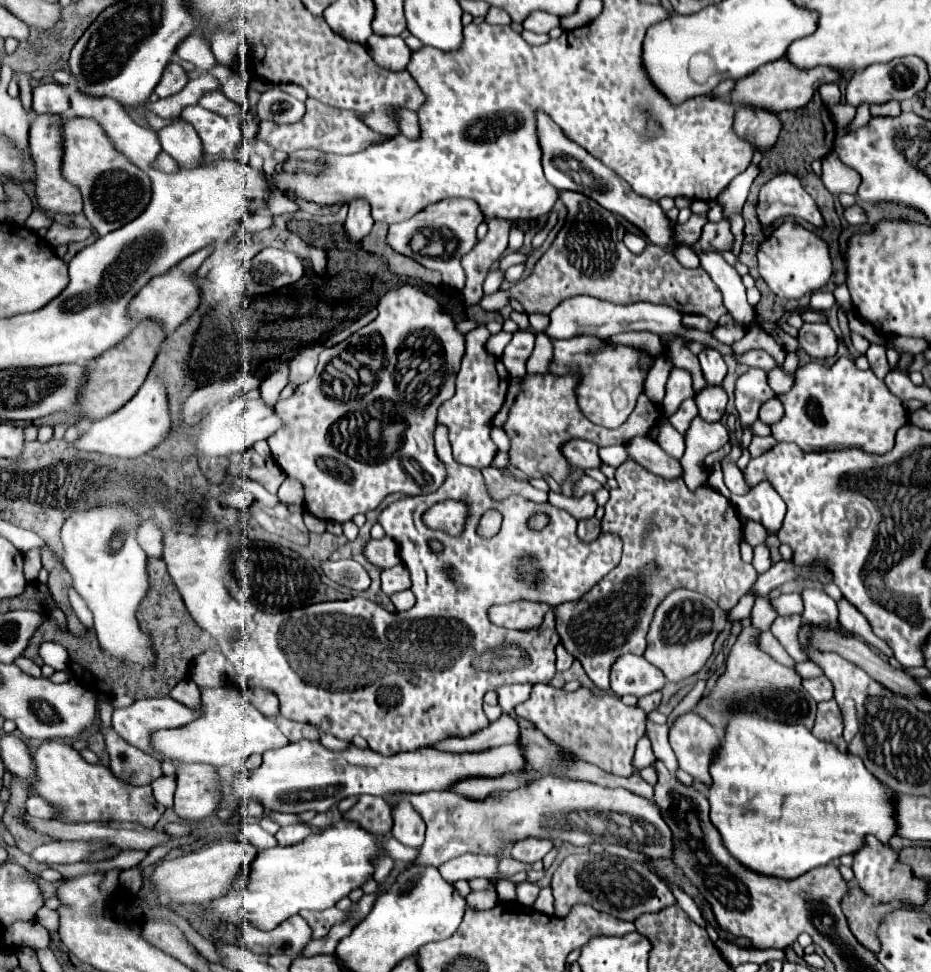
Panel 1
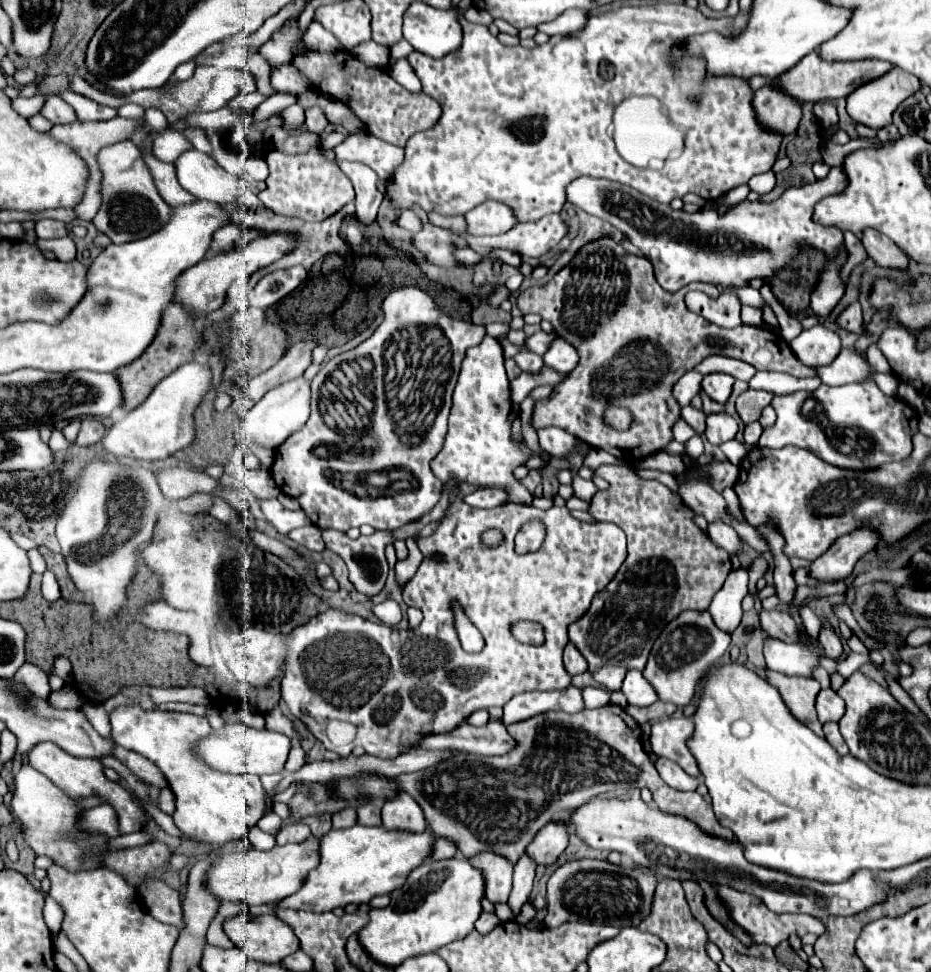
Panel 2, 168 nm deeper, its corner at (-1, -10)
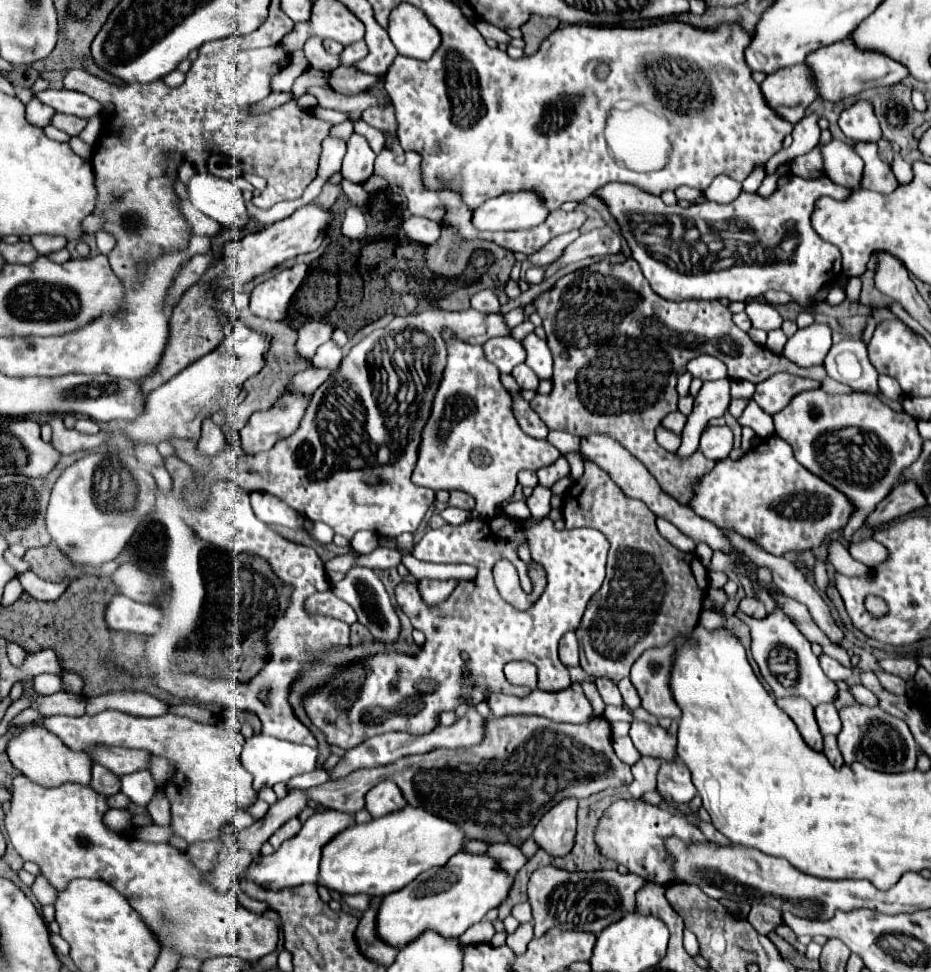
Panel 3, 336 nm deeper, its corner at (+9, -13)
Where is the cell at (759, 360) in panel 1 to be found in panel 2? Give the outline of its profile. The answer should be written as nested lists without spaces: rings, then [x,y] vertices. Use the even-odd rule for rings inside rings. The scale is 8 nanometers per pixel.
[[[709,356],[703,362],[699,362],[695,366],[695,370],[703,376],[713,374],[713,372],[723,372],[723,374],[729,374],[729,376],[733,376],[737,380],[745,380],[745,382],[749,382],[757,372],[751,364],[737,360],[737,358],[729,358],[729,356]]]

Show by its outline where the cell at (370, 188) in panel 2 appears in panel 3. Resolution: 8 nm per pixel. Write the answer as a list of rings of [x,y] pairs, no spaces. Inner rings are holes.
[[[353,133],[347,141],[341,175],[353,183],[365,183],[373,175],[373,161],[375,153],[371,151],[367,139],[359,133]]]

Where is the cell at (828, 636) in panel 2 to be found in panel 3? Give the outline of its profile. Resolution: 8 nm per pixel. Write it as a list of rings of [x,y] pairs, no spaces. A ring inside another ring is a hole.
[[[821,655],[821,669],[823,673],[831,679],[831,681],[847,681],[851,677],[851,669],[849,667],[843,667],[839,661],[835,661],[833,657],[827,657],[827,655]]]

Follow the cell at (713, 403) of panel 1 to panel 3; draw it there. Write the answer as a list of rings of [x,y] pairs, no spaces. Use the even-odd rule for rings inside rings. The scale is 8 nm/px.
[[[707,427],[707,431],[701,435],[699,451],[713,461],[723,461],[729,457],[733,449],[733,433],[725,427]]]

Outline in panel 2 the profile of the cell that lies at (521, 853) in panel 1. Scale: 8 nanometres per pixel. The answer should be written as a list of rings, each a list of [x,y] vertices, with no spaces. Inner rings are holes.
[[[549,822],[537,832],[533,842],[527,846],[527,854],[537,864],[555,864],[561,852],[567,848],[567,838],[569,836],[565,826],[555,826],[555,822]]]

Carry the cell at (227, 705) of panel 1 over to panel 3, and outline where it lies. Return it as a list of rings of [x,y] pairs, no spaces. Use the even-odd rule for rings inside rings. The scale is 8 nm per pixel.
[[[263,733],[247,739],[243,745],[243,753],[241,753],[243,767],[253,775],[255,793],[259,793],[263,787],[273,787],[275,783],[287,781],[289,777],[315,771],[317,759],[319,759],[319,749],[313,749],[307,745],[295,745],[291,741],[281,741],[277,737],[269,737]]]

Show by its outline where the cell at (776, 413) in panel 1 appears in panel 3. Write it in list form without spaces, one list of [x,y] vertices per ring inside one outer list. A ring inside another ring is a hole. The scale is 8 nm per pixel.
[[[751,399],[747,401],[747,407],[737,421],[743,427],[751,427],[759,437],[773,435],[773,419],[763,409],[759,409]]]

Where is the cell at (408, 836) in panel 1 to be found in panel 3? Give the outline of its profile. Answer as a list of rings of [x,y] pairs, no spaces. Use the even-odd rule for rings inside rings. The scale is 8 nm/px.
[[[381,781],[379,785],[375,785],[367,795],[367,809],[371,811],[373,817],[381,817],[381,815],[389,815],[397,809],[403,809],[407,805],[407,801],[401,795],[401,789],[393,783],[393,781]]]

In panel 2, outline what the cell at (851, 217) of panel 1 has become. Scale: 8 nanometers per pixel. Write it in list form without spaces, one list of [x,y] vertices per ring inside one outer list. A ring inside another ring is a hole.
[[[863,230],[861,242],[865,252],[883,268],[907,268],[905,254],[883,234],[877,230]]]

